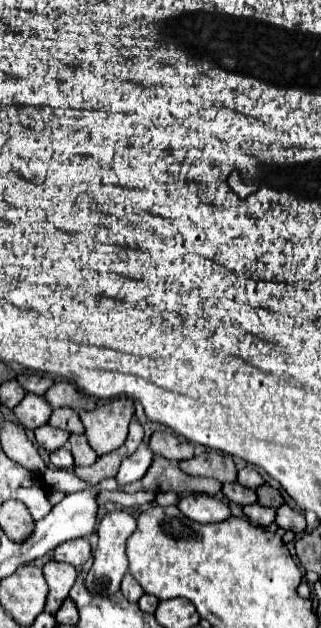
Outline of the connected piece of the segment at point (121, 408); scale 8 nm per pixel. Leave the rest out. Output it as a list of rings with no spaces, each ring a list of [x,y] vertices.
[[[126,396],[110,400],[108,404],[98,406],[90,412],[80,410],[88,442],[98,452],[98,456],[118,450],[124,444],[132,416],[134,416],[134,402]]]

